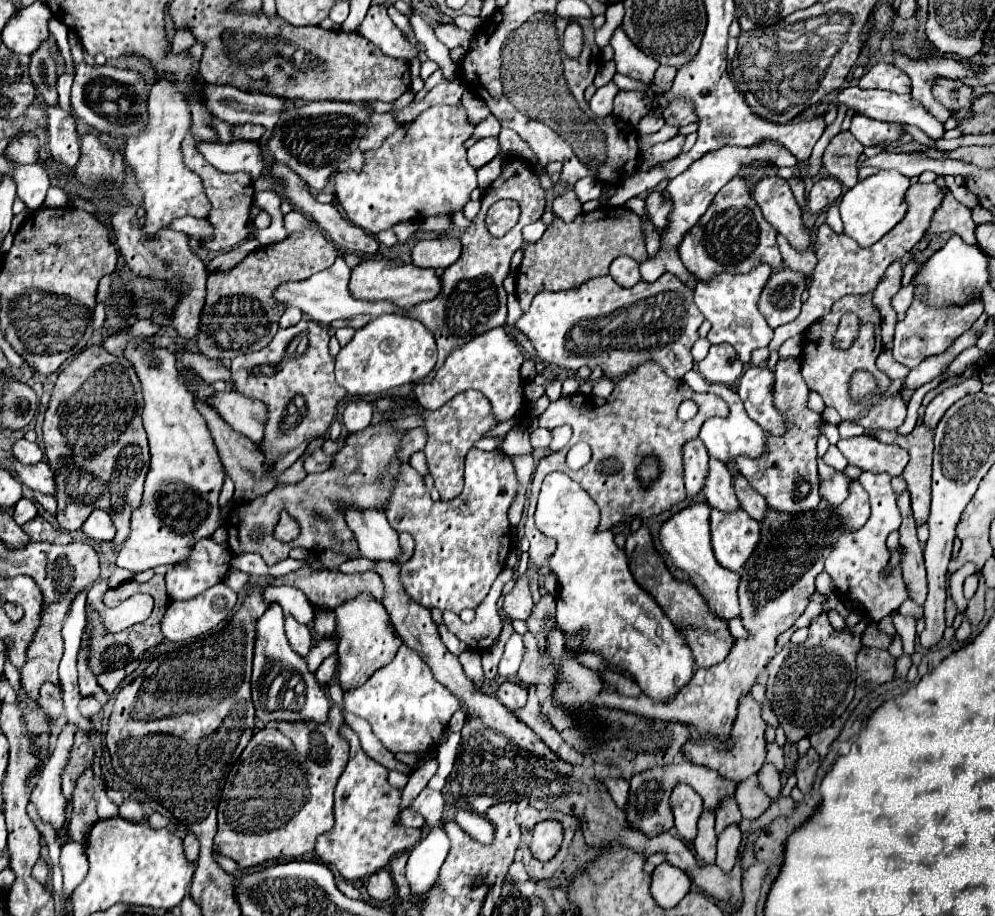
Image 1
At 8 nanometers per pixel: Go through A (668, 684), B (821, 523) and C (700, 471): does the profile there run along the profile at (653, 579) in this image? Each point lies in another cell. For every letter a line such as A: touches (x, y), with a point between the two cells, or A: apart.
A: touches (660, 607)
B: touches (719, 661)
C: apart

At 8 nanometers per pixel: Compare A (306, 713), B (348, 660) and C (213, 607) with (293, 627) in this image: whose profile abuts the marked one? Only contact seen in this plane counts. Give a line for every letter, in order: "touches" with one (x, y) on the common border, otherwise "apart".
A: touches (288, 640)
B: apart
C: apart

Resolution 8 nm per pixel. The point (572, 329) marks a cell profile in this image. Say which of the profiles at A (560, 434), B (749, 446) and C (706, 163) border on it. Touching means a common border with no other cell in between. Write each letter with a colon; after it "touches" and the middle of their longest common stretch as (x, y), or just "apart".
A: apart
B: touches (686, 372)
C: touches (674, 274)

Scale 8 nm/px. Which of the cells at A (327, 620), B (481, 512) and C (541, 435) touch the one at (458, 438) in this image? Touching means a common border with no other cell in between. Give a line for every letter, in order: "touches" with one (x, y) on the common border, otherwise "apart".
A: apart
B: touches (463, 479)
C: apart

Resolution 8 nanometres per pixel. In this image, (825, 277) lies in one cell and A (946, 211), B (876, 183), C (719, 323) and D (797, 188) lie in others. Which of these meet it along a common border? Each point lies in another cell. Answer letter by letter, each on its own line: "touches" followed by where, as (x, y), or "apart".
A: touches (934, 211)
B: touches (888, 232)
C: touches (772, 338)
D: apart

